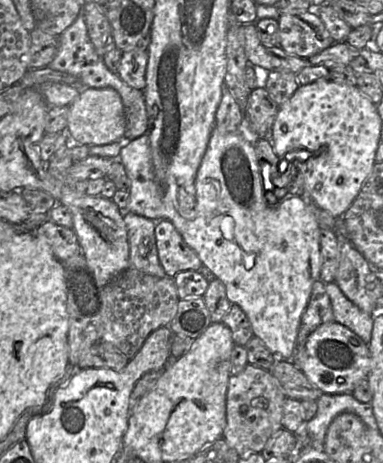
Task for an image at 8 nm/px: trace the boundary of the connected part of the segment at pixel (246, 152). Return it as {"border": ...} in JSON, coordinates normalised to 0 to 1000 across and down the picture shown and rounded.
{"border":[[[564,276],[554,281],[535,333],[525,346],[509,382],[509,467],[501,473],[486,473],[470,460],[470,445],[465,436],[457,447],[457,443],[441,430],[441,417],[431,417],[426,404],[420,404],[407,391],[399,369],[389,296],[381,287],[355,298],[352,302],[326,307],[326,311],[313,324],[308,346],[324,359],[332,380],[337,382],[342,393],[334,441],[324,454],[316,454],[319,464],[324,467],[324,462],[345,458],[358,464],[397,473],[405,479],[415,475],[441,475],[444,479],[449,479],[465,501],[475,508],[488,529],[514,546],[530,572],[540,575],[564,596],[564,600],[582,609],[598,650],[611,659],[621,659],[640,674],[648,691],[655,698],[663,726],[671,726],[684,734],[689,745],[705,756],[705,760],[721,771],[721,775],[760,778],[768,765],[768,749],[781,706],[786,702],[789,678],[796,672],[807,652],[820,609],[836,605],[838,583],[838,492],[825,475],[822,464],[809,456],[802,425],[783,425],[765,419],[744,419],[736,428],[723,428],[718,410],[708,408],[702,400],[705,395],[700,395],[700,384],[697,389],[692,389],[684,380],[681,361],[676,356],[661,305],[634,283],[587,287],[572,285],[569,281],[564,281]]]}

